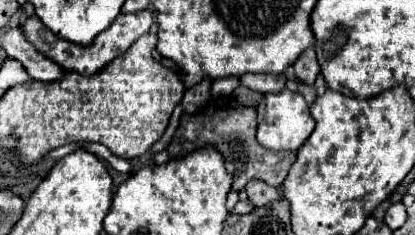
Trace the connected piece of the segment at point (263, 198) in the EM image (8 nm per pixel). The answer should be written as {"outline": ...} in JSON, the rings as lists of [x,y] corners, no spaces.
{"outline":[[[250,181],[246,185],[246,193],[248,193],[248,201],[254,207],[264,207],[264,205],[268,205],[280,197],[278,189],[266,185],[264,181]]]}

